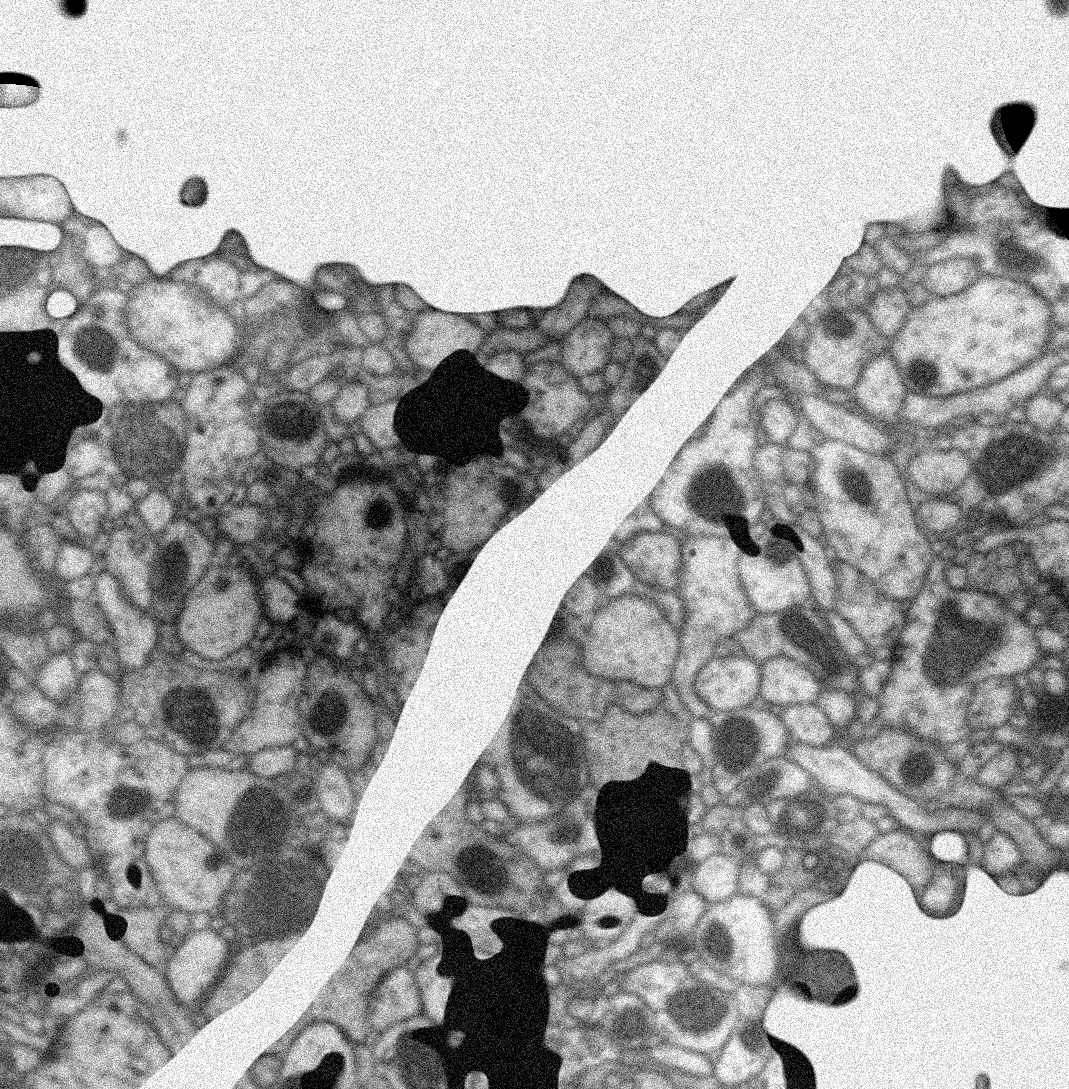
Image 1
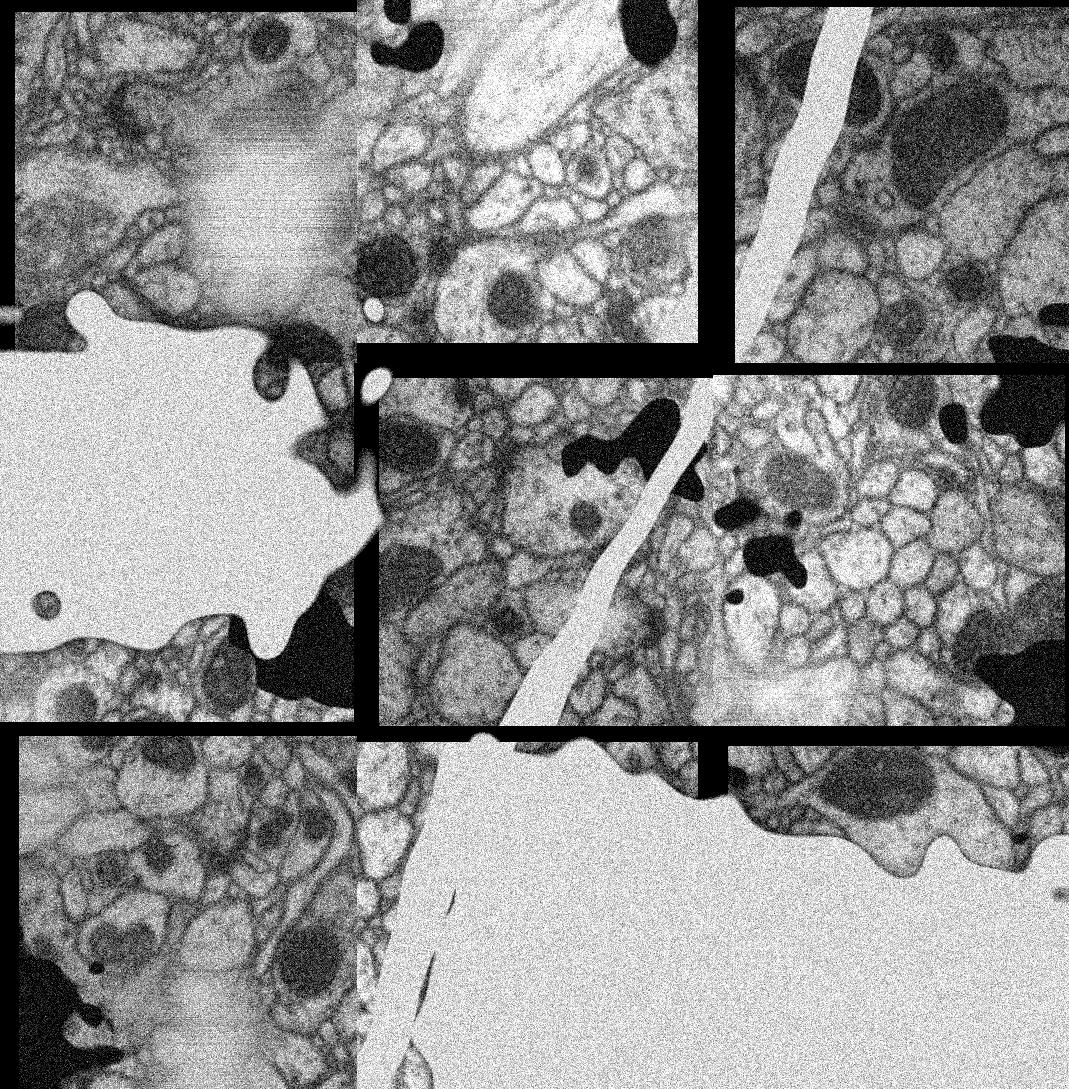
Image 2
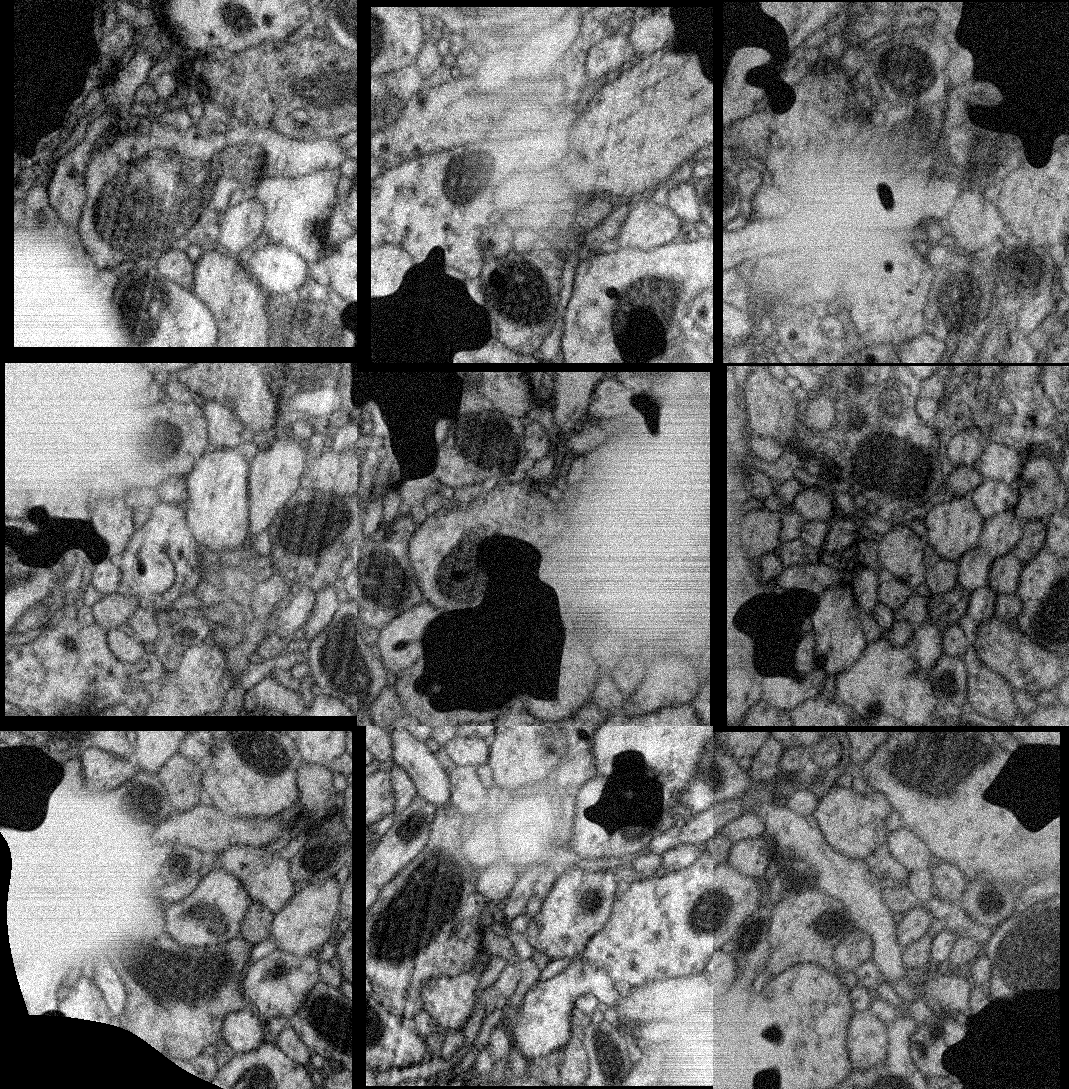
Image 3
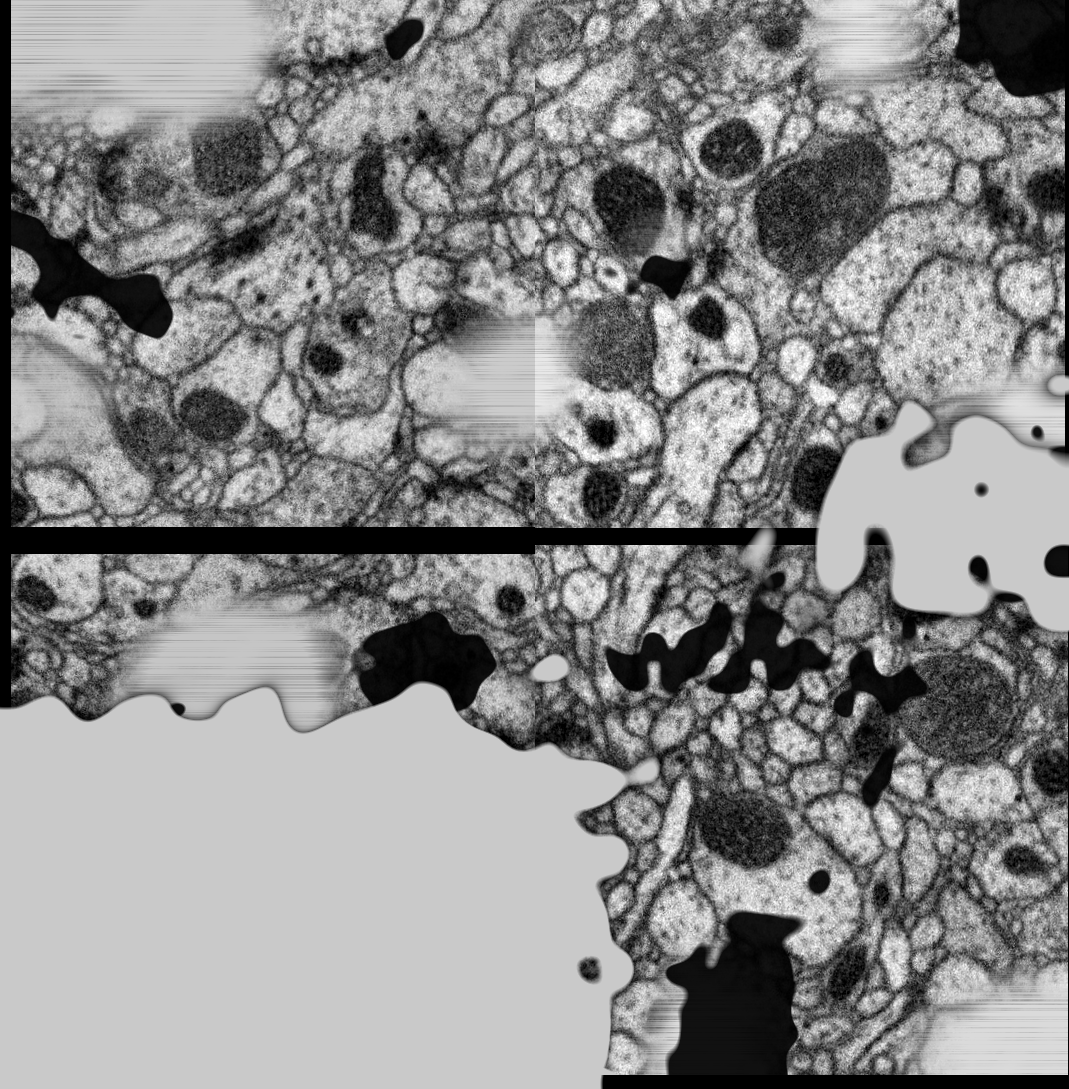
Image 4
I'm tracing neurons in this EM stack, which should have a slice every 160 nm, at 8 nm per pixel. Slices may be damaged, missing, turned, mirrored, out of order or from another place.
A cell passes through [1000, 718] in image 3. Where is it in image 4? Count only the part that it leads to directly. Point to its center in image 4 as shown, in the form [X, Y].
[806, 784]

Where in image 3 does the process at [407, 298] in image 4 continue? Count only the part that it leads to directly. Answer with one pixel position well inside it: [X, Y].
[650, 226]

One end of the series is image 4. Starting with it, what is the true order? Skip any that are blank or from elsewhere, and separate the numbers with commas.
4, 1, 2, 3

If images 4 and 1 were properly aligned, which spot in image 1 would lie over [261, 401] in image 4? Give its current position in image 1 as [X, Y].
[241, 788]

